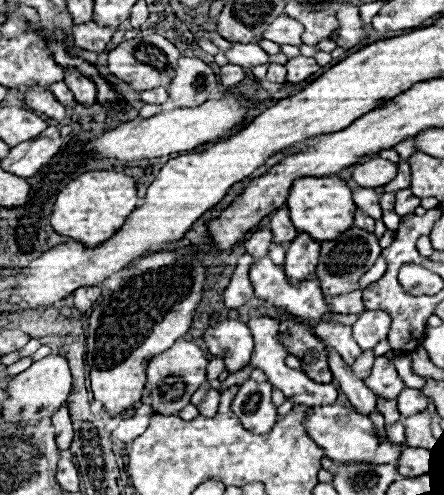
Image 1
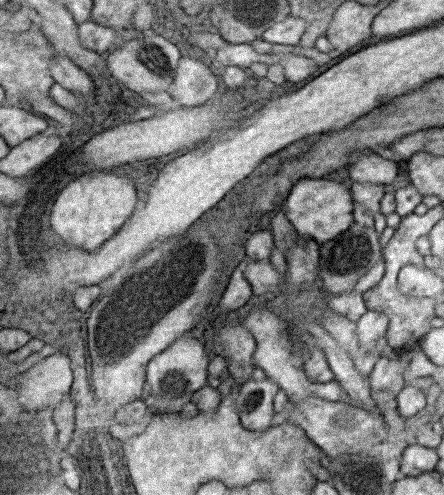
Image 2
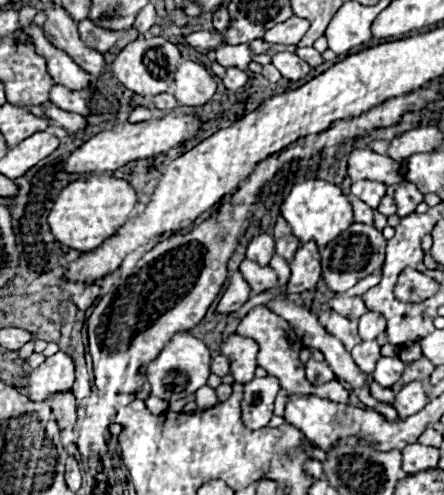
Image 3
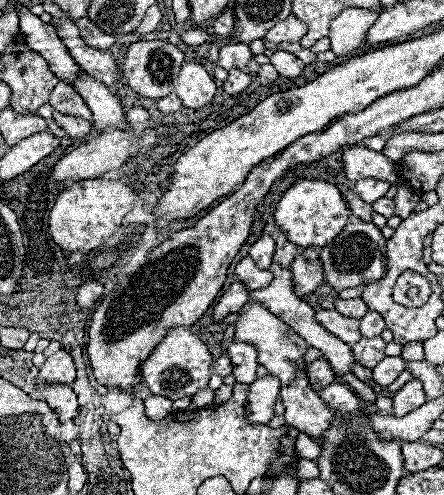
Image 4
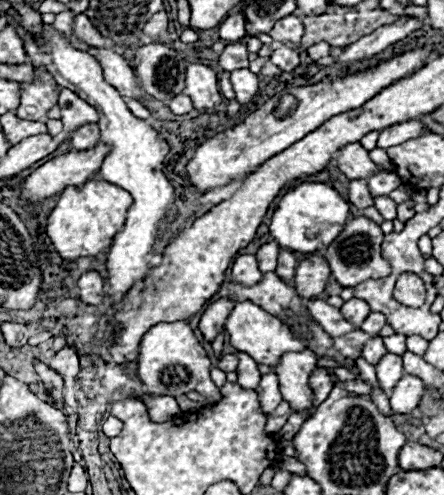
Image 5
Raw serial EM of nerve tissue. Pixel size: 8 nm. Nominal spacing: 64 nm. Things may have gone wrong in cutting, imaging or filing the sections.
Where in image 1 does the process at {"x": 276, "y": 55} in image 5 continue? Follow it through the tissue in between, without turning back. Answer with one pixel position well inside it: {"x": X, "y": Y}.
{"x": 300, "y": 68}

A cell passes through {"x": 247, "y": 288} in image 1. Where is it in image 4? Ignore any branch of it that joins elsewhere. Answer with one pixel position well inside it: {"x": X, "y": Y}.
{"x": 230, "y": 303}

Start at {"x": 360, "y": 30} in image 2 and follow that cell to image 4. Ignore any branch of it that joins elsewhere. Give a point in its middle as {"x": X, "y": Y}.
{"x": 348, "y": 31}

